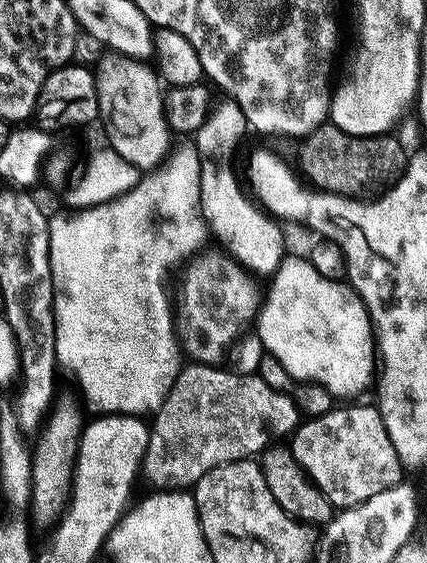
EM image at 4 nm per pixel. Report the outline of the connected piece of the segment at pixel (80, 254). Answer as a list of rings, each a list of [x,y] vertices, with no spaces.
[[[177,146],[163,165],[145,174],[131,189],[117,199],[86,207],[68,215],[52,215],[48,221],[48,252],[50,253],[50,277],[52,278],[52,308],[56,322],[56,362],[61,372],[69,371],[84,403],[90,410],[101,415],[135,415],[148,417],[157,411],[170,393],[176,374],[182,366],[182,348],[176,337],[174,322],[174,299],[168,296],[168,274],[175,267],[183,268],[201,250],[200,242],[209,238],[208,224],[200,212],[200,156],[195,146]]]

